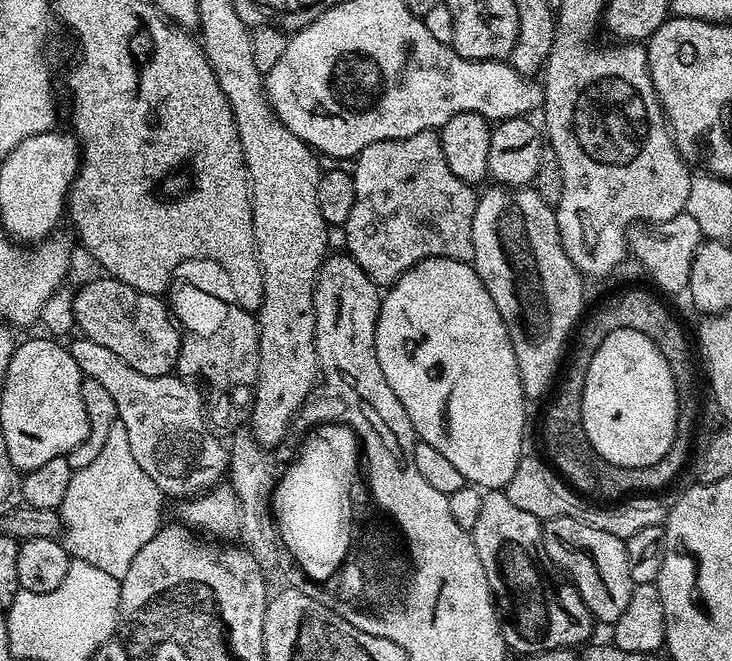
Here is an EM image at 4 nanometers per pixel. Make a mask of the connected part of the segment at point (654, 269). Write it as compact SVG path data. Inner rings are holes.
M686 211L669 220L637 222L626 233L627 251L643 266L647 279L652 279L661 293L683 293L687 289L690 266L701 243L698 222L694 222L694 218L690 218L690 214Z

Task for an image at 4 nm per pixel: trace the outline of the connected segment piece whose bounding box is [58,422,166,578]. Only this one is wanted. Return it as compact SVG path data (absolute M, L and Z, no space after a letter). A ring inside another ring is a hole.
M119 422L110 429L98 458L90 466L75 469L66 498L59 506L62 543L72 560L90 562L98 570L117 578L130 570L134 554L154 538L162 527L166 497L158 490L154 478L138 466L130 450L126 426Z

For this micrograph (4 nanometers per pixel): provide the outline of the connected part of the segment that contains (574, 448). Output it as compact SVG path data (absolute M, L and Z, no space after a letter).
M555 403L549 407L544 416L544 425L540 432L544 435L544 448L548 451L547 459L551 467L555 468L581 496L592 502L619 502L637 494L656 494L659 488L677 479L672 472L672 452L676 452L673 444L680 444L680 439L674 437L670 450L658 463L645 468L620 468L617 464L604 464L588 444L584 444L584 432L580 432L582 424L582 410L576 408L559 408Z

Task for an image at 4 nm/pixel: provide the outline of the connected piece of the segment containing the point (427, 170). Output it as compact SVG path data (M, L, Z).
M435 131L419 132L410 138L402 138L401 140L379 140L370 146L366 146L366 150L362 150L360 155L355 157L354 165L351 169L354 178L354 207L350 209L350 218L342 226L342 231L347 244L347 255L353 256L358 262L358 266L362 266L362 270L366 270L366 274L378 286L391 286L396 283L399 276L406 270L410 270L418 262L422 262L426 258L450 258L451 260L463 260L471 262L474 258L474 238L472 237L472 227L474 226L474 210L476 209L476 201L478 192L473 185L462 182L462 178L458 178L458 174L454 174L454 170L450 170L450 165L446 163L446 154L442 154L442 146L440 145L439 135Z

